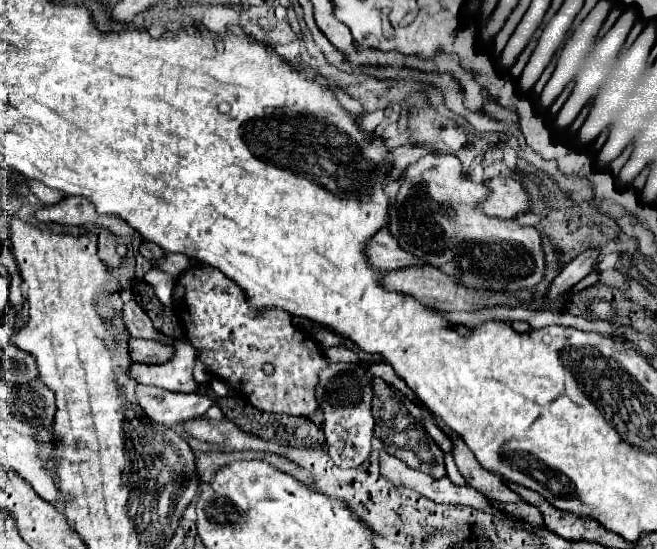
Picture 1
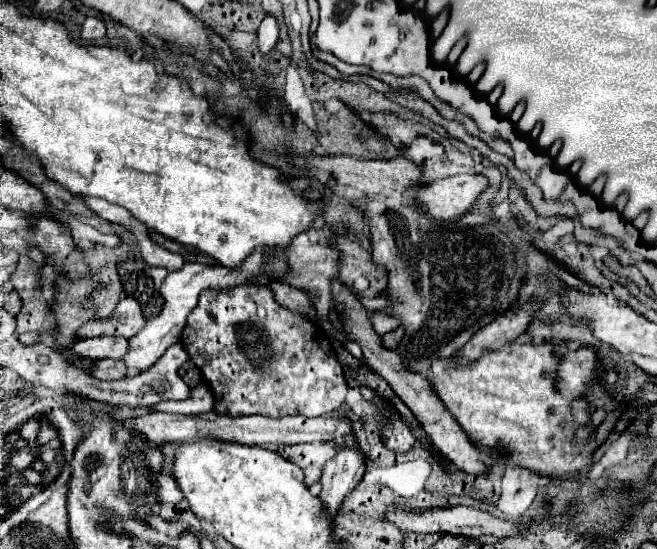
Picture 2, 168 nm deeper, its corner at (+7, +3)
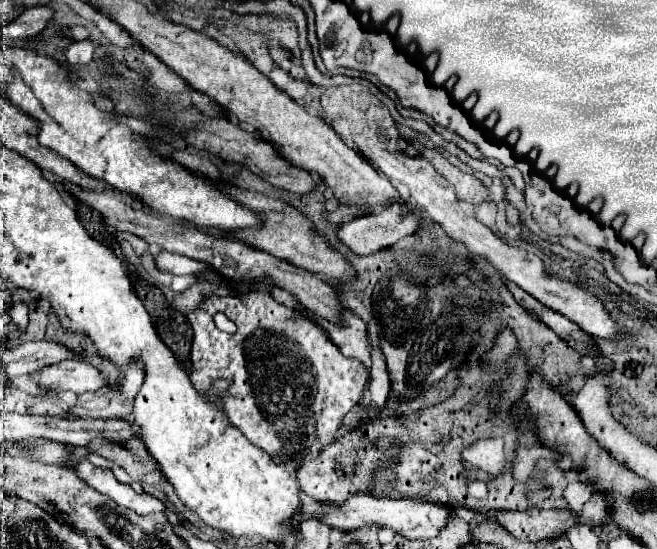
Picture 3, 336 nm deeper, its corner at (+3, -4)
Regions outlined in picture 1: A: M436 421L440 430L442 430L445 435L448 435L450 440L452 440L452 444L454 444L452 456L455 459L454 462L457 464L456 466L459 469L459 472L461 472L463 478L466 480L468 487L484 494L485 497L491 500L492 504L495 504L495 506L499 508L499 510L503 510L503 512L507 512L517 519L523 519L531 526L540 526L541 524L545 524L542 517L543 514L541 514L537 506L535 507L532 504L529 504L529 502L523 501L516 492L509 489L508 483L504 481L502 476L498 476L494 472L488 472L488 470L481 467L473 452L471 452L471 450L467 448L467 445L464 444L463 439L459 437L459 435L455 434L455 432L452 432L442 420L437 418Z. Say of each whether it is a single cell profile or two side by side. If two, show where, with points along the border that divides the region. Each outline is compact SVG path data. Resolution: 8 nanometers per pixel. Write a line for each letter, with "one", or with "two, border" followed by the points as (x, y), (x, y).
A: two, border (521, 500), (510, 503), (491, 501)

